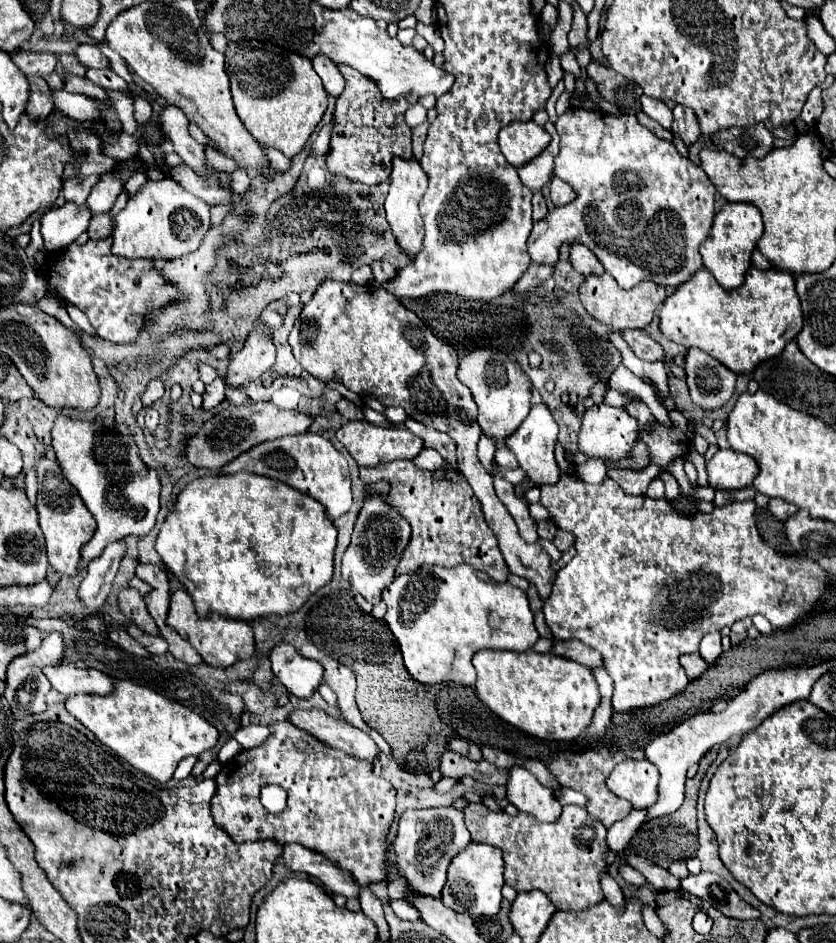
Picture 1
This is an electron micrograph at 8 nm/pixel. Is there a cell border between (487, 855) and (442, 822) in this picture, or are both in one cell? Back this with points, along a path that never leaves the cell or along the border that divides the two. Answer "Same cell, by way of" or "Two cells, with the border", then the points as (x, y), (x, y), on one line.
Two cells, with the border (442, 899), (442, 891), (443, 888), (446, 886), (446, 875), (451, 860), (460, 851), (463, 851), (472, 841)

